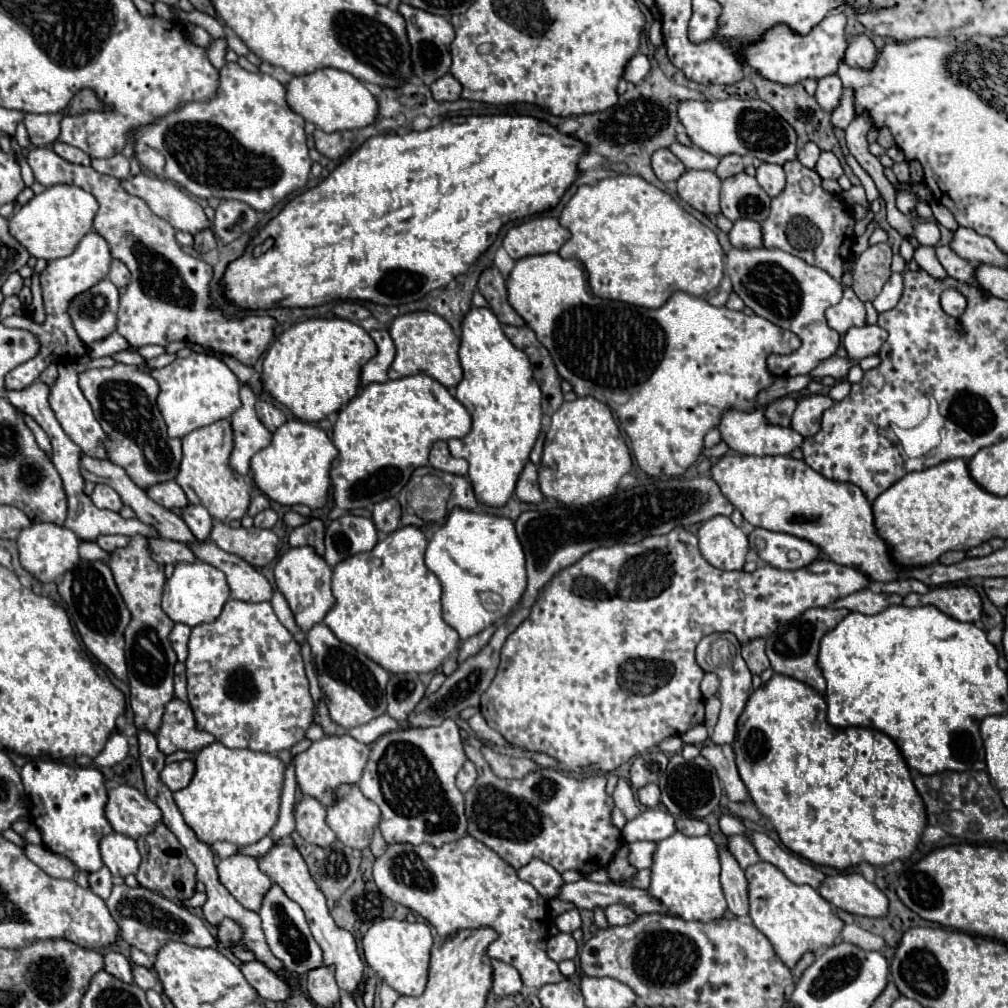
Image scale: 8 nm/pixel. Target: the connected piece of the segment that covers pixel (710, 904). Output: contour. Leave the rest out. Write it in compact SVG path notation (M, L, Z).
M674 832L670 838L662 840L654 854L648 892L672 914L678 914L684 920L710 922L722 918L726 912L726 900L720 888L720 860L714 840L710 836L690 838L680 832Z

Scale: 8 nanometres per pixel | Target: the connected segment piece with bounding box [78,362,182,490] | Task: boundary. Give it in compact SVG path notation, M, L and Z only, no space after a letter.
M118 362L112 368L84 370L78 374L78 382L82 394L96 414L96 420L108 434L104 444L110 462L122 466L132 482L142 490L174 480L178 474L182 448L178 438L170 438L166 434L164 418L156 406L156 396L160 392L156 380L138 366L126 366Z

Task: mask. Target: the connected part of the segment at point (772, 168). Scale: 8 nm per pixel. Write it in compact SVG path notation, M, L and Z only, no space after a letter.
M762 164L756 172L756 180L770 198L778 196L784 190L784 182L786 182L782 166L776 166L776 164Z

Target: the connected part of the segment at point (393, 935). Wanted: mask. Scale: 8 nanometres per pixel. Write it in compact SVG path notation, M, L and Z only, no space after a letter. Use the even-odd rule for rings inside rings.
M386 918L384 922L376 922L368 928L362 938L362 946L366 964L398 994L420 996L424 992L428 982L428 962L432 948L432 930L428 924Z

